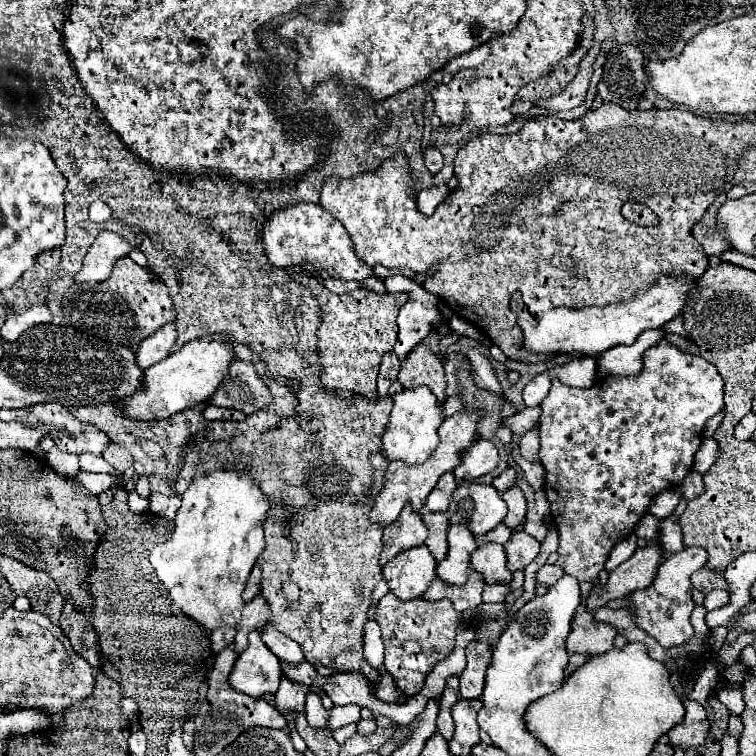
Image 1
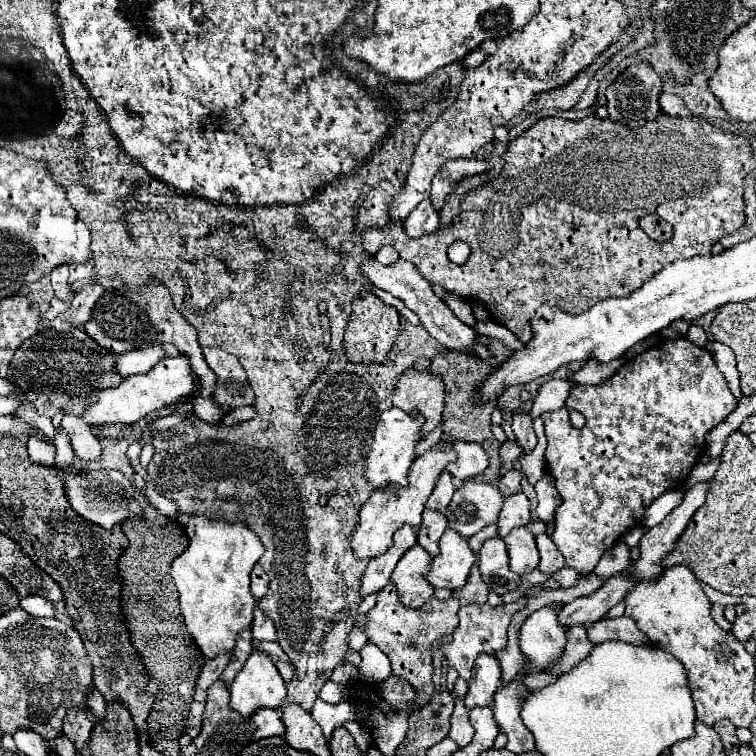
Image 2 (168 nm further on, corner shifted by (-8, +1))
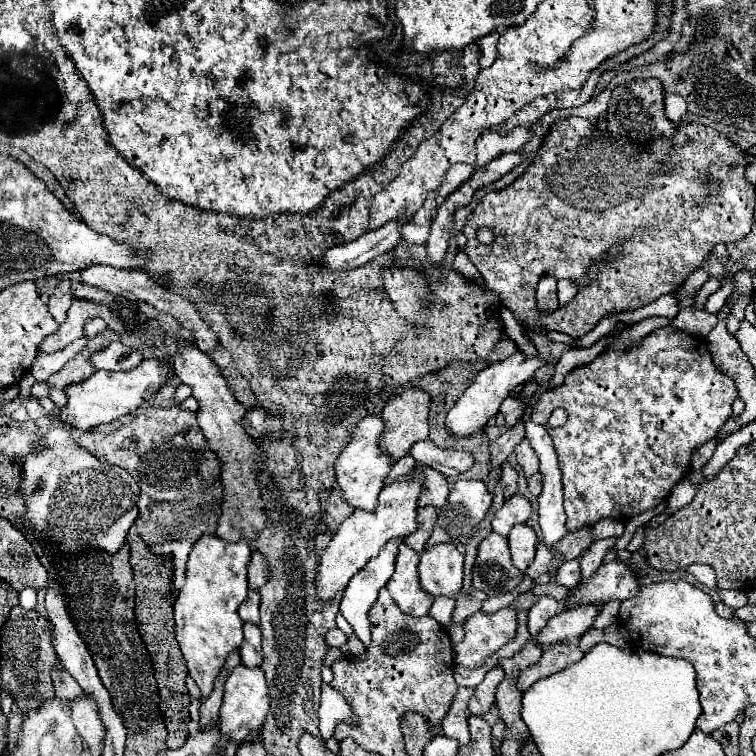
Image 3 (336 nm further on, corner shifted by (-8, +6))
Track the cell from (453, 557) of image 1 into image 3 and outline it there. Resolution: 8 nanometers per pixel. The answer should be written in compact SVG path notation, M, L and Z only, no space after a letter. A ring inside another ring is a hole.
M436 544L436 546L430 546L420 556L420 564L418 564L420 584L432 596L444 594L444 596L456 598L458 590L462 588L462 572L464 572L464 554L454 544Z

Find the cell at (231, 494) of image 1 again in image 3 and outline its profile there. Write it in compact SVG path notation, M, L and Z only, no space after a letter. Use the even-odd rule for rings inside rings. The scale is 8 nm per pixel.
M202 536L188 556L186 582L174 602L174 630L190 676L196 680L198 688L202 688L202 700L210 696L212 682L220 674L228 654L242 644L238 608L248 596L246 568L250 556L252 550L248 540L230 544L216 536Z

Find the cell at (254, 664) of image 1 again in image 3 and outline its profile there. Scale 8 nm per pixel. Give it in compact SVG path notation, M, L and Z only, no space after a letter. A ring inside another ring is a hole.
M244 664L236 666L234 672L228 676L224 686L224 702L220 708L220 730L228 734L232 740L242 742L252 730L258 730L270 708L270 694L266 688L266 676L262 676L262 668L246 668Z

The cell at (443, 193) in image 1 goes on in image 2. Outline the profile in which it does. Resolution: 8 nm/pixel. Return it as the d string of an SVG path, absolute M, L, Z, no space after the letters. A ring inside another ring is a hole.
M430 199L422 201L422 205L418 205L404 221L402 227L406 229L406 235L412 239L418 239L422 235L434 233L440 225L440 215L432 209Z

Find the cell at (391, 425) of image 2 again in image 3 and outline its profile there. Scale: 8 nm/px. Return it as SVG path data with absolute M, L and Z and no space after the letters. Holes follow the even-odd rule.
M366 416L358 424L350 444L344 448L344 452L338 456L338 460L334 464L336 480L344 492L344 500L352 508L374 510L378 506L378 494L384 488L384 478L390 474L390 468L394 466L392 456L388 456L386 452L382 452L378 448L378 438L382 432L384 432L384 418L382 416Z

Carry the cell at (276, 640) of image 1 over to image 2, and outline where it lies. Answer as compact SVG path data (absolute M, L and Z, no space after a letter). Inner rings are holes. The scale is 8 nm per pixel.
M254 609L254 619L250 629L252 629L252 637L258 641L276 641L274 623L260 609Z

